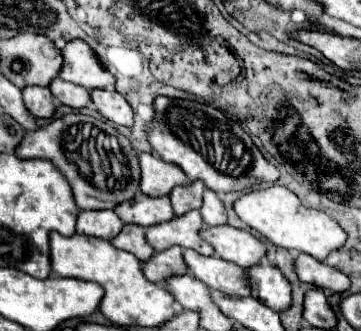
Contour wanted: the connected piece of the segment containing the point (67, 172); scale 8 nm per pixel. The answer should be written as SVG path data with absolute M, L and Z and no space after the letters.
M70 113L50 121L32 133L26 133L16 147L16 155L22 159L48 159L68 179L76 205L82 211L114 209L118 203L132 201L140 193L140 165L138 153L130 141L122 137L108 121Z

